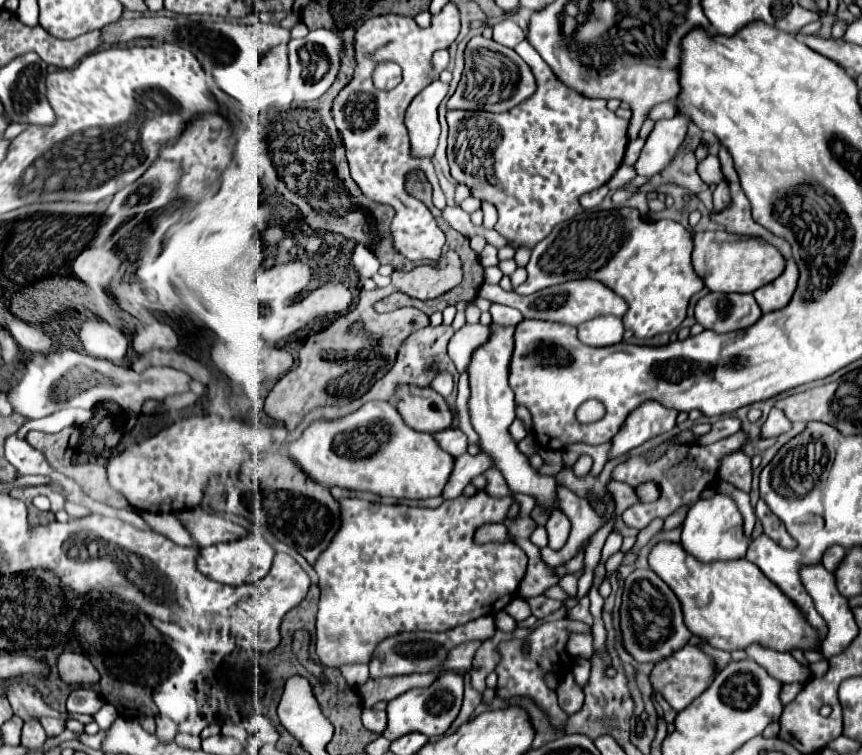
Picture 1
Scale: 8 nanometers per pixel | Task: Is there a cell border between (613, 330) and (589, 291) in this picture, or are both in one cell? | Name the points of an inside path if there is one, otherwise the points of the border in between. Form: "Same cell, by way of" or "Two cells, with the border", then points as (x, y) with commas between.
Two cells, with the border (578, 327), (581, 324), (588, 322), (589, 320), (598, 317), (603, 317), (606, 315), (613, 315), (622, 318)

